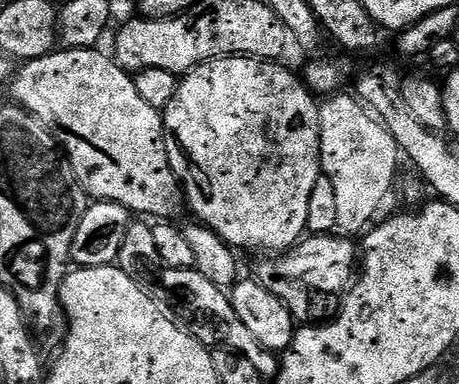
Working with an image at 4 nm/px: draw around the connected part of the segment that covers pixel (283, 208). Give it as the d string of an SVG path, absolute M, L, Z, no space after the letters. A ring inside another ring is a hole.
M246 56L215 58L211 62L202 62L190 72L179 78L179 87L175 90L173 100L162 111L163 135L165 148L169 156L169 164L179 179L186 205L196 219L204 226L217 232L232 248L243 250L267 250L263 252L282 252L291 249L296 242L304 237L309 220L309 196L313 196L313 184L321 177L319 153L321 152L321 136L319 135L319 107L316 95L309 89L306 81L299 78L291 70L279 66L278 61Z

